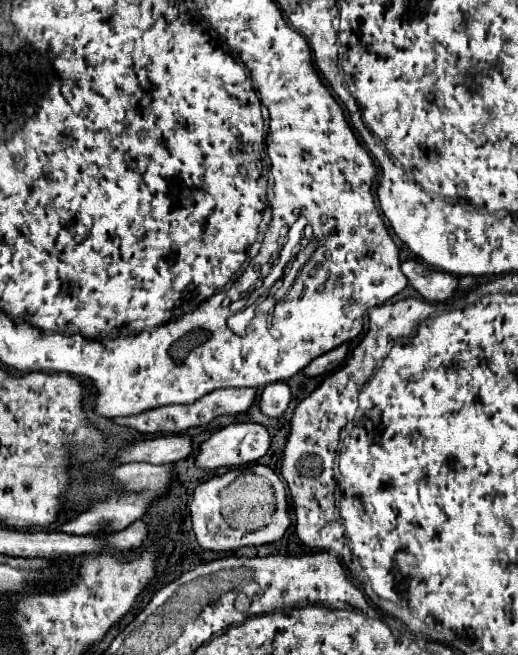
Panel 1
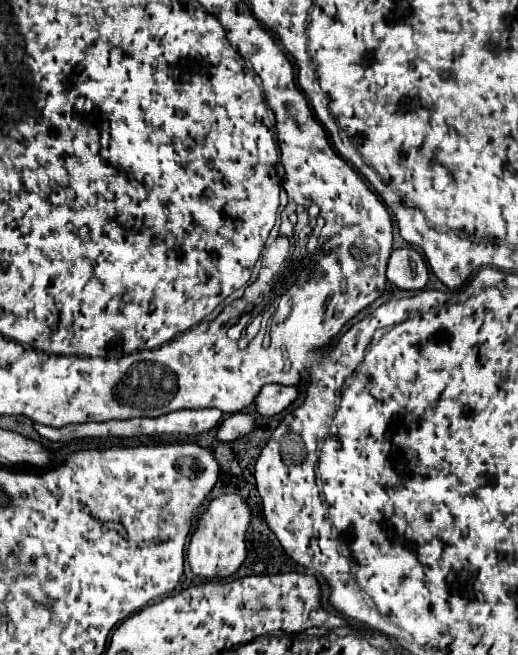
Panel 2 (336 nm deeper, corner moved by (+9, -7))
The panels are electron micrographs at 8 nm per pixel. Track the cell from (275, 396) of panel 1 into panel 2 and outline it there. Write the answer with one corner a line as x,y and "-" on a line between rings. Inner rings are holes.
235,413
223,419
223,423
217,429
217,439
223,443
235,441
255,429
255,417
249,413

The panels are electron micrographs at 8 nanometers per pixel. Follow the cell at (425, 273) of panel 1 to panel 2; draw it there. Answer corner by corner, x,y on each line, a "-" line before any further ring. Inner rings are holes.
413,247
393,249
387,263
387,279
405,291
419,291
427,285
427,265

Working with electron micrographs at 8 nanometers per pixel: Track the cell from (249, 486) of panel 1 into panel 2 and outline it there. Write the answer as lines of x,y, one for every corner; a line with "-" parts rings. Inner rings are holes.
221,495
211,501
209,509
199,517
197,529
187,545
187,561
191,571
203,579
225,579
231,577
247,557
245,531
251,521
249,505
239,495

